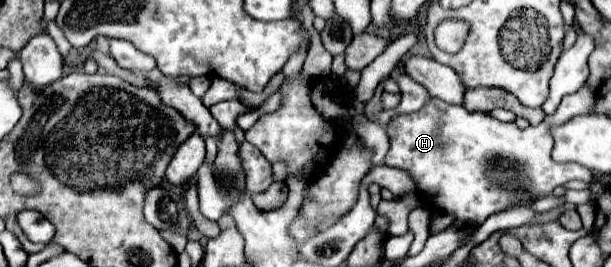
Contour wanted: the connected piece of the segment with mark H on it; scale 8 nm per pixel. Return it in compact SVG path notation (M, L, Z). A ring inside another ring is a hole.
M585 83L577 93L567 95L553 115L547 115L539 125L519 129L515 123L501 123L489 113L473 111L469 113L463 105L449 105L437 97L431 97L419 111L401 113L391 119L387 125L391 149L385 157L385 165L403 169L415 181L417 191L421 193L421 201L427 209L435 213L449 213L459 223L481 225L493 213L507 211L515 205L523 205L531 209L531 203L543 195L549 195L555 187L565 185L571 179L593 181L595 175L587 167L579 163L555 163L551 159L553 135L551 125L563 125L575 115L589 115L595 109L595 89Z

